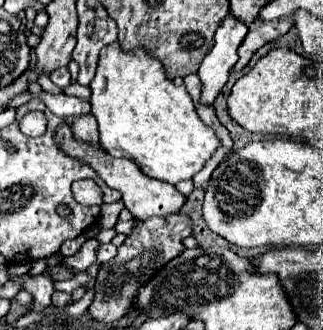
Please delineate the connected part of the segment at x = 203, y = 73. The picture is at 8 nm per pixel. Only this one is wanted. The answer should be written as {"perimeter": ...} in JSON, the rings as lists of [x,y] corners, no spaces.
{"perimeter":[[[227,16],[221,26],[215,32],[215,46],[213,50],[203,58],[199,66],[199,80],[203,84],[199,102],[203,106],[213,106],[215,98],[223,90],[223,86],[229,80],[229,72],[237,62],[237,48],[247,36],[247,24],[235,20],[233,16]]]}

